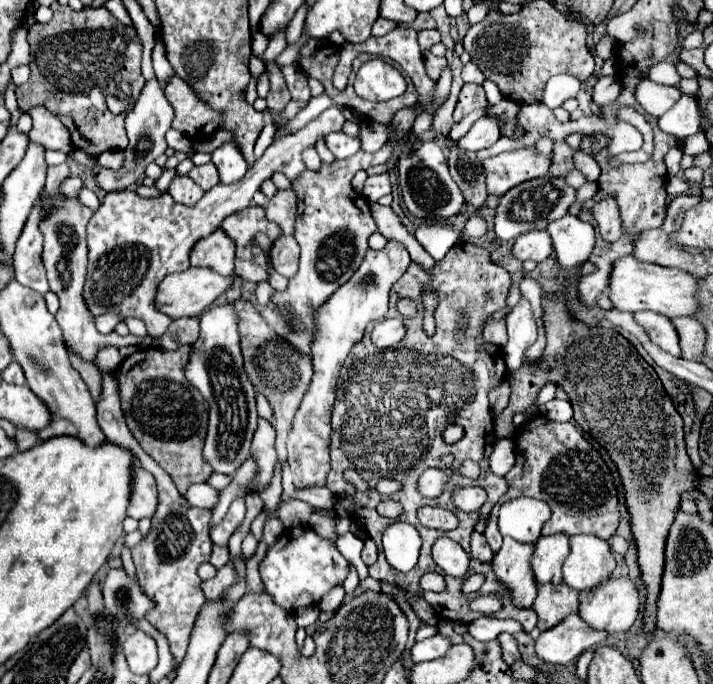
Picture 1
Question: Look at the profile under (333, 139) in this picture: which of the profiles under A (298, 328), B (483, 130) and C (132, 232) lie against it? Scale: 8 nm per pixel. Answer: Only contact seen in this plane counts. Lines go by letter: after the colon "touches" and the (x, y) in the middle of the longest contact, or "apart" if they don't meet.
A: touches (348, 156)
B: apart
C: touches (332, 132)

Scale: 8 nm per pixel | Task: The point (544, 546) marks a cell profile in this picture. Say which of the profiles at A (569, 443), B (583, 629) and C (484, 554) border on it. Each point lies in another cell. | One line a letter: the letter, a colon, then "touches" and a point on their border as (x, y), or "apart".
A: touches (556, 533)
B: apart
C: apart

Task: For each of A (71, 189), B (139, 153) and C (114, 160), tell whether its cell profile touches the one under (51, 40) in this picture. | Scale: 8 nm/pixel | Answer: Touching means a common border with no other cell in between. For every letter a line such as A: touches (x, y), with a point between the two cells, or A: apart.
A: apart
B: touches (126, 131)
C: touches (107, 150)

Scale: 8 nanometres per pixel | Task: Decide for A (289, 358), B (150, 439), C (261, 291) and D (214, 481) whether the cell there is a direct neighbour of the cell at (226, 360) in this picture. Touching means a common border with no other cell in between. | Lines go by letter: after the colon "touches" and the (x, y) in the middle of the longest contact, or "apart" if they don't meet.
A: touches (240, 348)
B: touches (208, 409)
C: apart
D: touches (222, 473)

